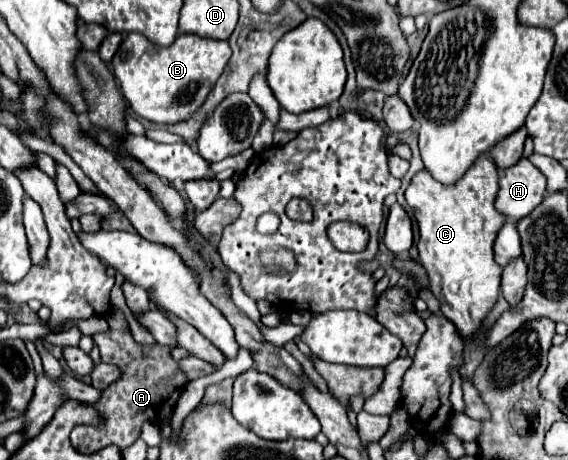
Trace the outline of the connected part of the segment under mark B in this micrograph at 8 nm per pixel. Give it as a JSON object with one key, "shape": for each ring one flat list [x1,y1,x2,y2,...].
{"shape":[[128,33,124,41,120,43,116,55,112,57,112,67,114,75,120,81,122,95,130,103,132,111,152,123,180,123,186,121,194,111,200,109,204,103,206,95,212,91,216,79,222,75,232,51,226,41,216,41,216,39,204,39,200,35,178,35,176,41,170,47,158,47,154,43,148,43,146,37,140,33]]}

